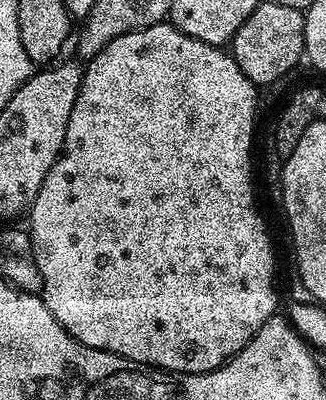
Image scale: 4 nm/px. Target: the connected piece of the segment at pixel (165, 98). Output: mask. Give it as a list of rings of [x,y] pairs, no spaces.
[[[168,21],[115,37],[115,41],[111,41],[94,59],[84,64],[81,88],[75,97],[75,109],[71,109],[71,117],[67,121],[67,133],[65,143],[61,146],[61,156],[57,158],[55,165],[51,165],[51,173],[43,177],[43,185],[39,185],[39,193],[27,212],[29,240],[35,253],[35,265],[39,265],[41,300],[47,305],[47,309],[51,309],[51,317],[55,317],[55,321],[59,321],[59,325],[63,325],[63,329],[67,329],[71,337],[83,341],[83,345],[91,345],[100,351],[110,351],[124,359],[142,363],[144,367],[156,367],[179,375],[202,375],[234,359],[249,344],[251,337],[259,333],[261,326],[272,315],[278,314],[277,287],[273,284],[273,270],[277,267],[277,259],[273,256],[273,239],[265,228],[264,217],[257,212],[256,201],[253,200],[253,126],[257,123],[257,91],[258,88],[245,76],[243,69],[239,69],[239,65],[228,50],[207,45],[195,37],[187,37],[187,33],[183,33]]]

